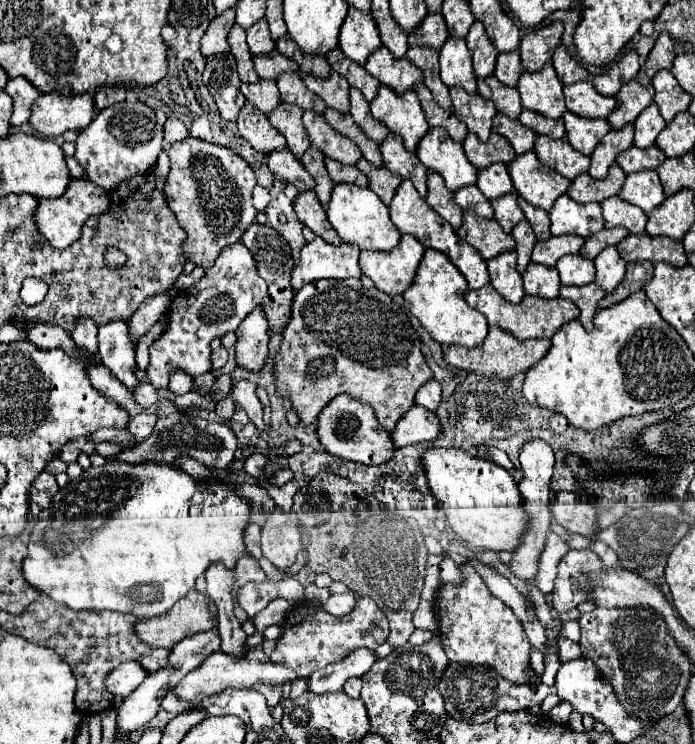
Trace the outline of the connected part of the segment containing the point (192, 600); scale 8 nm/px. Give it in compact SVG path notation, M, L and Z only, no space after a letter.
M192 589L168 613L150 619L138 619L134 625L136 637L150 647L162 647L170 651L180 639L214 627L214 617L208 613L206 601L208 595Z

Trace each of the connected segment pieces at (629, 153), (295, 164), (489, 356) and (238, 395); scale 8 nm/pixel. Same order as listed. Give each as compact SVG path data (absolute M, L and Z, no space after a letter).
M632 145L630 149L622 151L616 157L616 163L626 173L634 173L634 171L642 171L642 169L656 169L664 159L666 159L666 155L664 155L664 151L660 151L658 145L646 147L646 149L640 149L640 147Z
M290 149L270 153L268 167L280 181L294 185L300 193L314 189L314 179L308 175L308 171L302 167L302 163L290 153Z
M490 327L488 337L480 347L466 349L466 347L450 345L450 347L444 349L444 361L450 363L456 369L462 369L462 371L468 371L468 373L480 373L480 375L490 377L490 379L510 379L518 373L526 373L534 363L538 363L548 353L548 349L550 349L550 339L520 341L504 329Z
M238 381L234 387L232 387L232 399L248 413L250 421L256 425L258 431L266 431L266 425L262 421L262 415L260 415L260 409L262 405L258 403L258 397L256 397L256 385L252 381Z

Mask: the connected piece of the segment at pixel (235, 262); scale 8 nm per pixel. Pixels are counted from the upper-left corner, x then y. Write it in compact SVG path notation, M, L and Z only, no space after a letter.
M242 243L226 247L218 255L214 267L210 267L196 285L180 291L172 299L168 309L168 329L150 345L150 365L146 369L150 385L156 389L168 387L168 377L174 369L184 369L192 377L210 371L210 341L236 331L244 317L262 303L266 289L266 281L258 275L252 253Z

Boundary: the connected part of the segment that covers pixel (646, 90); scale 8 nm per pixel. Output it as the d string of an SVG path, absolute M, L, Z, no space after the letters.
M628 81L620 91L616 93L616 107L608 115L608 121L612 129L620 129L628 123L634 123L642 109L646 109L652 103L654 87L652 85L640 85L638 81Z

